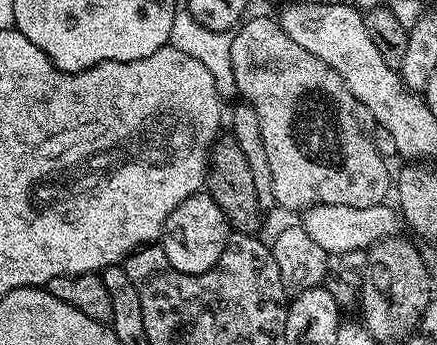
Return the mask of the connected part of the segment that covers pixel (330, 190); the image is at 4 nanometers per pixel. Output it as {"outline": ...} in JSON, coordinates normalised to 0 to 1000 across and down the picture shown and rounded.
{"outline":[[[613,46],[561,55],[531,104],[526,180],[535,191],[542,270],[556,299],[590,319],[590,365],[600,365],[600,412],[618,481],[622,574],[634,594],[684,617],[721,591],[835,603],[890,577],[892,475],[858,432],[847,319],[801,272],[792,238],[783,238],[776,214],[755,203],[737,168],[719,168],[719,157],[691,145],[691,133],[645,87],[638,55],[622,49],[620,58]]]}

